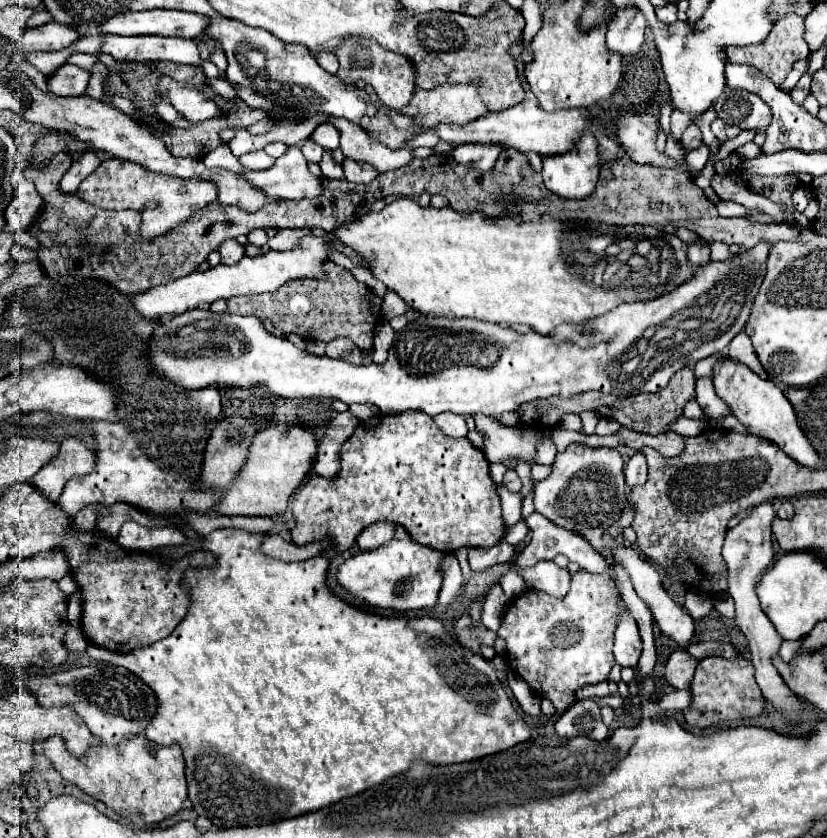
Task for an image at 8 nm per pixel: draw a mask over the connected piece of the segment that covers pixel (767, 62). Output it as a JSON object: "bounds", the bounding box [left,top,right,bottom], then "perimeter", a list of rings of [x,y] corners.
{"bounds":[725,14,811,86],"perimeter":[[[787,14],[783,18],[779,18],[779,24],[775,24],[775,28],[771,30],[769,38],[761,44],[755,44],[755,46],[727,46],[725,52],[727,52],[727,60],[733,62],[733,64],[753,64],[757,70],[765,72],[775,86],[781,86],[783,80],[787,78],[787,74],[791,72],[793,68],[793,62],[799,60],[799,58],[807,58],[811,54],[809,46],[805,44],[805,18],[797,16],[797,14]]]}

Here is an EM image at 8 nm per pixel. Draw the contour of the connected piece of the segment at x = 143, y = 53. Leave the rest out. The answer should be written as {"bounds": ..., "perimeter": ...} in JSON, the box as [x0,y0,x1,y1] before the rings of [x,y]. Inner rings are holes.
{"bounds":[101,34,219,78],"perimeter":[[[103,34],[101,50],[115,60],[145,60],[145,62],[175,62],[203,66],[207,78],[219,78],[217,66],[211,60],[199,58],[199,48],[193,40],[159,38],[159,36],[113,36]]]}

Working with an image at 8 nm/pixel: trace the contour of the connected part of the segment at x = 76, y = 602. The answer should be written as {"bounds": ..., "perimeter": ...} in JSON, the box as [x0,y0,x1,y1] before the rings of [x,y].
{"bounds":[67,592,82,626],"perimeter":[[[75,592],[71,598],[68,598],[67,618],[71,625],[80,626],[82,615],[82,602],[79,598],[79,592]]]}

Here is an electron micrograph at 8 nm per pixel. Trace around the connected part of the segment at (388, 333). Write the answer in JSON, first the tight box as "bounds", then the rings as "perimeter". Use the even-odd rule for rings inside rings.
{"bounds":[373,322,393,364],"perimeter":[[[381,322],[377,328],[375,328],[375,340],[373,340],[373,362],[375,364],[383,364],[387,360],[387,350],[393,342],[393,328],[389,326],[389,322]]]}

